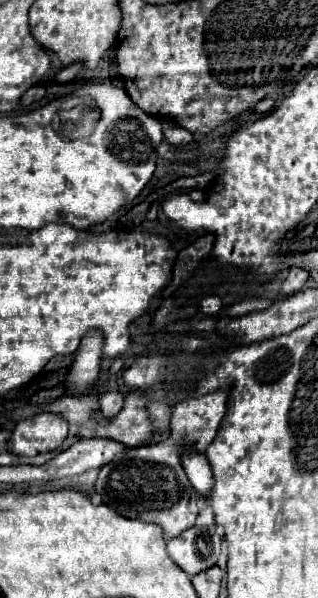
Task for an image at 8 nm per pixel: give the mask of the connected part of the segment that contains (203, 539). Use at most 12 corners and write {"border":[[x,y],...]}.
{"border":[[192,526],[166,546],[188,574],[214,566],[220,542],[214,526]]}

